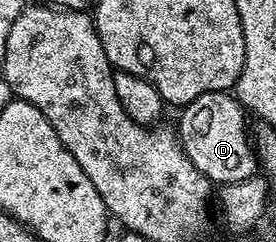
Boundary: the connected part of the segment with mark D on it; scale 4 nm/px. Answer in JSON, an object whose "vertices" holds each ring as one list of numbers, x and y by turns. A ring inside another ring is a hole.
{"vertices":[[224,92,199,94,180,109,175,135,180,140,191,166,214,185,243,182,258,171,257,155,251,139,250,125,245,125,247,109,236,95]]}

